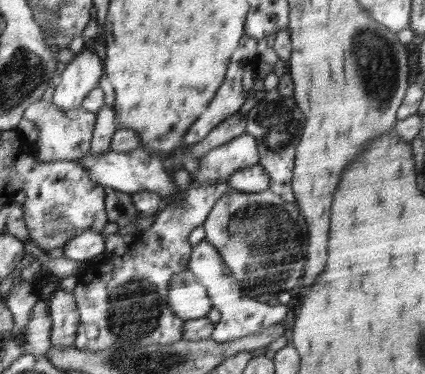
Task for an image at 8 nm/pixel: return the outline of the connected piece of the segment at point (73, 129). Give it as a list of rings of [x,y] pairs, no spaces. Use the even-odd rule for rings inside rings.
[[[41,97],[24,110],[23,119],[34,121],[36,127],[40,129],[38,140],[35,142],[37,145],[35,158],[36,161],[40,161],[40,163],[54,161],[77,162],[90,152],[92,135],[96,124],[95,113],[90,113],[80,108],[64,111],[56,107],[52,99],[46,101]]]

